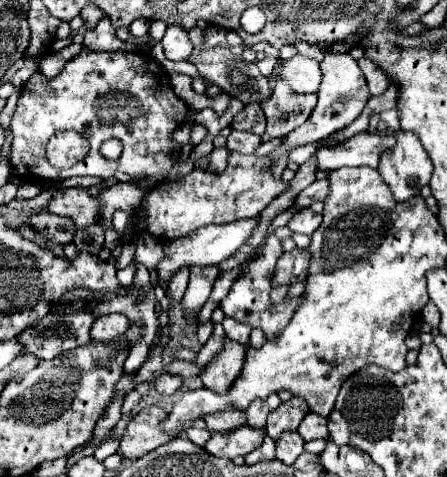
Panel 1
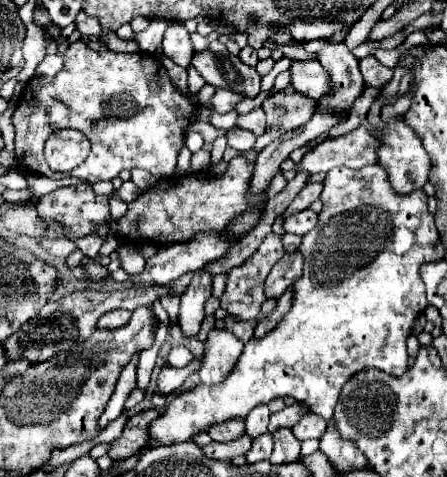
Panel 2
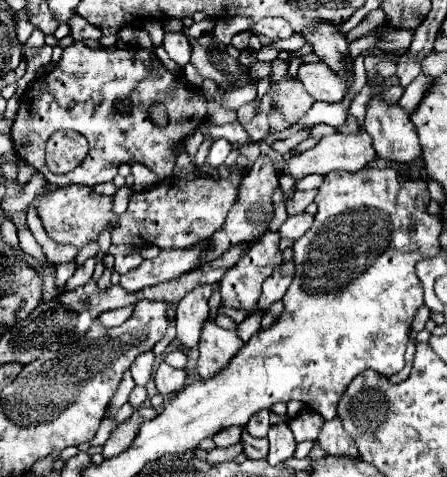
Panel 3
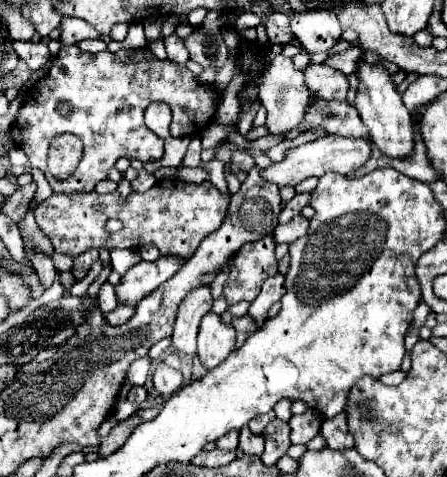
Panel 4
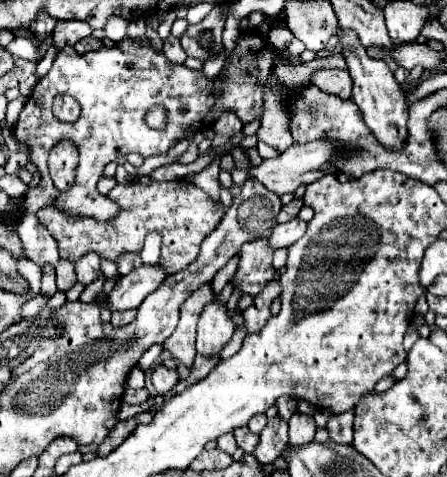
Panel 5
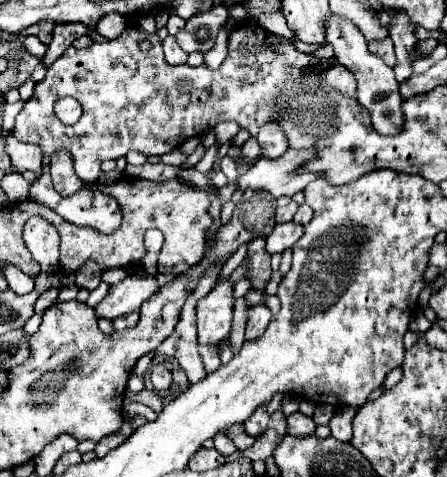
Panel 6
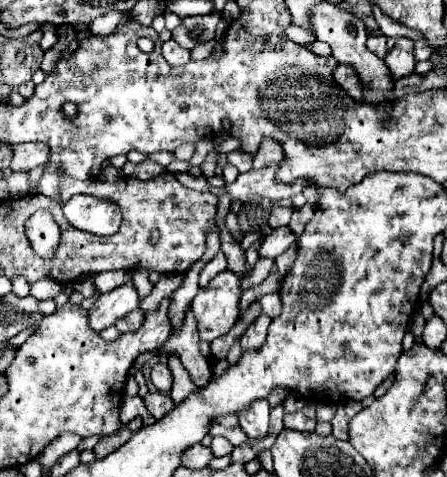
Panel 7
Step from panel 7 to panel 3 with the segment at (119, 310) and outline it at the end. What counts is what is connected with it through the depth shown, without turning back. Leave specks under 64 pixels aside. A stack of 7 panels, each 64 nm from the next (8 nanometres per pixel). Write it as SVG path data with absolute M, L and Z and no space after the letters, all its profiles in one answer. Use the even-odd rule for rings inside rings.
M198 242L188 250L162 250L158 258L144 260L138 268L124 274L120 278L120 286L126 292L136 294L142 288L174 280L176 276L190 272L196 266L198 256L204 248L206 248L206 242Z

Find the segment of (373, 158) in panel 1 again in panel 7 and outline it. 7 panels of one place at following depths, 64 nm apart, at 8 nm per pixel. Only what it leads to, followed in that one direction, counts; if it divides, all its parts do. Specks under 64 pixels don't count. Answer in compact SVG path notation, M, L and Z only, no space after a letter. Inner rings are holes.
M278 162L270 164L262 170L250 170L244 174L238 174L236 182L224 184L224 190L228 192L232 202L246 204L256 198L266 198L270 202L278 202L282 198L292 198L294 194L300 194L304 188L304 180L296 180L294 184L282 184L276 182L274 174L278 170Z

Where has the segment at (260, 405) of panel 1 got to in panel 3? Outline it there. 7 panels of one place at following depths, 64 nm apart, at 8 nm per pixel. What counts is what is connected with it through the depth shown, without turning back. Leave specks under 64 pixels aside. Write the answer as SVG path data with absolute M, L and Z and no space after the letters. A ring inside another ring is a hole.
M262 410L262 412L254 414L254 416L252 416L252 420L250 420L250 424L246 426L246 430L248 430L252 436L256 436L256 438L266 436L266 434L268 434L268 428L270 428L268 414L270 414L268 410Z

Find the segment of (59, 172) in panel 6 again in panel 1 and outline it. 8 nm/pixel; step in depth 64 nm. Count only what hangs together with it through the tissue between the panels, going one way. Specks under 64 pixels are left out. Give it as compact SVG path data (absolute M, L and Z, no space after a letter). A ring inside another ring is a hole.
M58 132L46 144L48 162L60 170L72 168L86 154L88 154L88 142L80 136L80 132Z

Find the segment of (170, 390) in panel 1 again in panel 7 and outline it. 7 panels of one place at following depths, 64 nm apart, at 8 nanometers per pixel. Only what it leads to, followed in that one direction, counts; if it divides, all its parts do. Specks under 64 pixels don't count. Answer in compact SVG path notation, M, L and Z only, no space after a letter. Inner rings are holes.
M158 362L152 372L150 372L150 378L152 378L152 384L156 386L156 390L160 392L168 392L172 388L172 372L166 364Z

